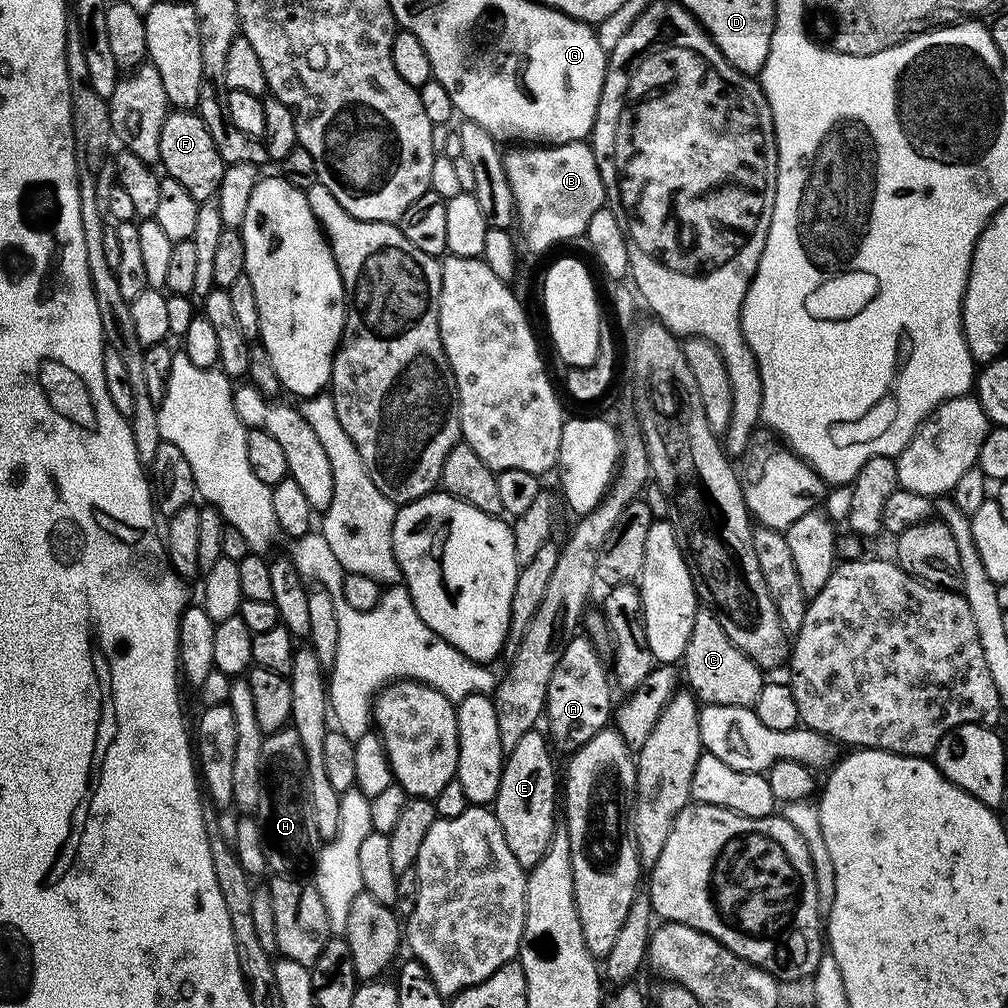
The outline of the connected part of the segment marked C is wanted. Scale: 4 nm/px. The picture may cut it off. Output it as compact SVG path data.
M697 607L694 614L694 630L690 630L690 642L682 661L682 676L688 679L687 687L701 705L742 706L752 708L758 698L758 690L766 683L765 673L722 630L722 622L708 608Z

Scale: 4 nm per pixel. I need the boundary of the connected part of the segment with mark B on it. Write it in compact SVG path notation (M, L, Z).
M571 140L565 144L547 146L512 146L504 152L506 178L510 178L510 190L516 203L516 220L528 248L532 252L544 252L563 240L572 240L575 236L583 237L590 226L590 218L605 207L606 197L602 174L594 158L591 143Z

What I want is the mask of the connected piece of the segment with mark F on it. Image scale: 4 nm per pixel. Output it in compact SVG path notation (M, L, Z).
M172 110L166 122L162 122L159 167L164 168L170 178L176 179L191 197L202 201L215 197L226 165L222 154L218 154L218 146L214 146L214 138L210 138L210 130L206 130L206 122L202 122L199 114L192 110Z

